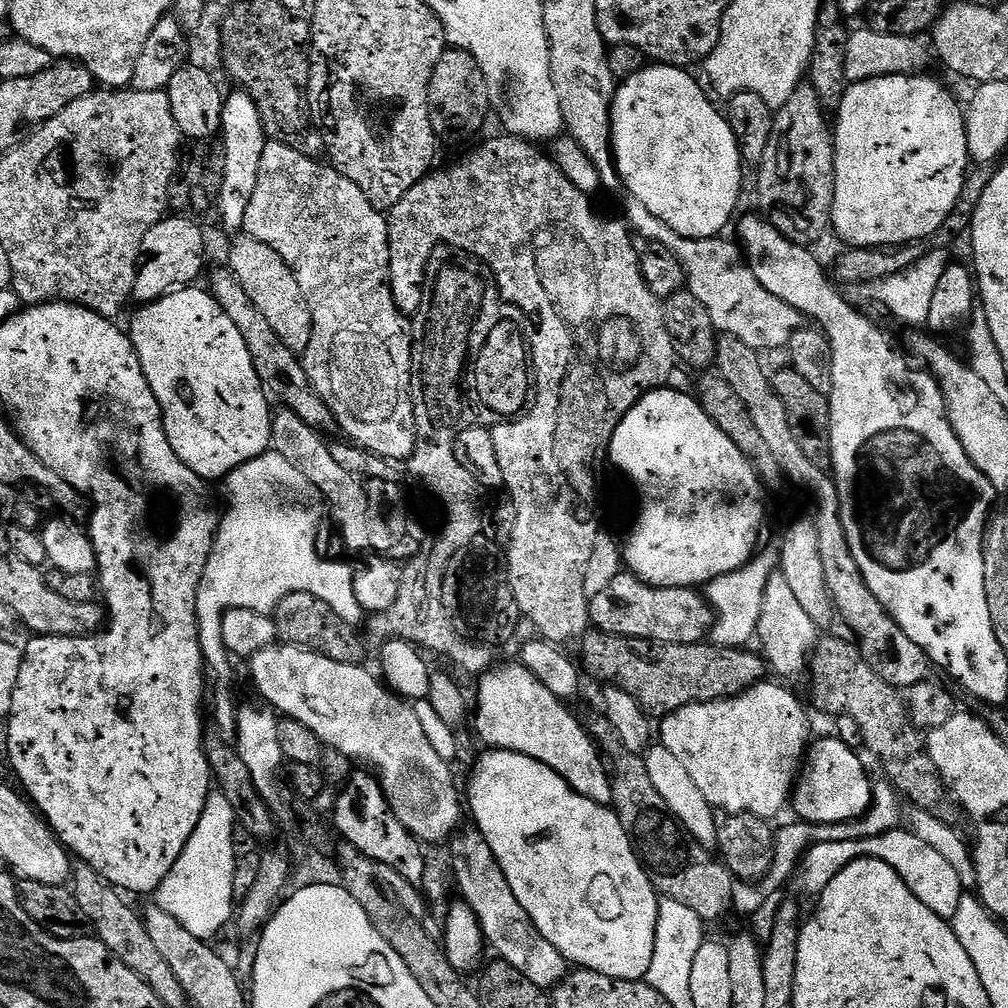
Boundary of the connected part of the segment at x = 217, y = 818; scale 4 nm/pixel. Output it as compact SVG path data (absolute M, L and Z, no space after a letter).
M209 791L202 818L190 834L190 842L182 850L178 862L166 874L164 881L156 887L154 903L166 910L166 914L178 918L190 934L199 940L211 941L228 924L234 905L234 842L232 835L238 825L236 812L224 793Z

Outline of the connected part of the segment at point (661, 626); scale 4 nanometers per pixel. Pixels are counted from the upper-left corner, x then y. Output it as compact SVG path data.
M622 574L588 601L588 619L593 629L633 640L657 640L659 644L698 644L713 631L714 613L707 595L696 588L656 588L635 574Z

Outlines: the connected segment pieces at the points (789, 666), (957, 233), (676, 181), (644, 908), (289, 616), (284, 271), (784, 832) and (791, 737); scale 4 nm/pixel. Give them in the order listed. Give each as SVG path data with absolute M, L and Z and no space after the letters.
M782 574L773 575L764 590L764 606L758 629L759 640L764 647L762 655L767 667L771 671L773 668L781 676L781 681L796 680L803 672L805 675L809 671L812 653L815 652L818 643L818 629L810 620L810 614L802 610L794 590L790 590L790 582Z
M991 164L977 165L968 173L960 195L960 201L955 204L955 209L946 218L938 231L930 236L927 241L915 240L912 243L904 245L893 245L889 249L847 249L843 255L834 261L832 274L837 283L844 284L870 284L884 280L886 277L900 273L904 269L908 269L916 261L920 261L925 257L926 253L931 249L942 249L947 251L951 249L951 245L961 236L971 229L973 214L976 213L977 204L981 201L982 194L985 193L986 186L990 184L991 179L996 173L997 167Z
M656 62L651 66L646 66L638 74L634 74L617 87L616 97L612 99L612 156L616 159L617 175L623 187L625 189L628 187L627 195L631 199L642 202L642 206L646 206L646 210L650 210L650 214L654 214L654 218L666 222L666 226L670 226L670 230L674 230L680 236L695 240L711 240L723 233L720 231L731 222L732 215L734 215L733 220L737 215L736 203L740 200L740 187L744 184L746 165L740 158L740 147L734 138L734 130L728 124L727 115L721 109L719 112L712 105L713 97L707 91L704 93L700 89L699 82L691 76L692 74L691 71L683 68L671 68L668 64Z
M501 748L488 750L485 753L472 772L472 781L468 784L468 792L466 788L466 808L467 811L468 808L472 811L472 816L476 819L473 820L475 827L479 828L480 833L486 838L490 850L494 850L494 858L498 858L498 866L502 866L506 878L510 882L510 890L514 890L514 898L518 898L518 902L522 902L522 910L526 910L526 914L530 914L530 918L534 922L534 926L538 926L542 938L546 938L546 942L550 942L550 946L554 946L554 950L561 952L569 965L588 968L592 972L601 972L615 980L644 980L650 970L650 958L654 958L654 938L658 926L660 900L649 873L641 863L622 822L616 817L615 811L611 807L578 795L575 790L563 782L552 784L554 774L550 770L550 766L546 766L526 754L507 752Z
M295 592L282 598L276 607L274 619L279 632L279 639L297 648L308 648L311 652L322 654L334 662L343 664L363 665L364 640L357 629L338 618L334 610L322 600L320 596Z
M247 234L237 235L233 240L236 241L228 252L227 267L232 269L238 282L242 282L242 290L250 294L250 302L258 306L258 311L265 316L266 322L270 322L274 334L282 338L291 352L302 354L310 346L312 315L306 294L302 294L302 286L298 286L298 278L294 278L290 266L286 266L286 262L282 262L282 258L266 246L266 242L258 242L258 238Z
M880 778L875 781L872 789L872 804L863 816L856 820L847 820L837 824L784 824L777 827L773 835L772 849L774 858L771 860L770 870L761 880L760 884L740 882L735 885L733 892L733 909L742 916L750 916L760 911L768 896L776 893L789 879L793 879L802 856L811 846L813 836L860 836L862 839L874 838L876 835L886 834L887 831L899 829L902 825L902 798L895 786L887 779Z
M761 682L740 696L726 700L711 700L705 704L695 702L674 710L658 724L658 740L670 750L670 754L692 769L698 790L710 798L720 796L719 811L749 812L758 818L771 821L789 803L798 780L798 773L806 759L808 740L808 716L792 692L779 683Z

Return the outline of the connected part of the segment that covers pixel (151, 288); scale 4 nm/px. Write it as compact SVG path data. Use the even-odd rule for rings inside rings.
M172 214L155 224L150 234L146 234L132 291L132 300L137 305L152 304L199 281L196 279L204 268L204 232L196 224L199 223L195 219Z

